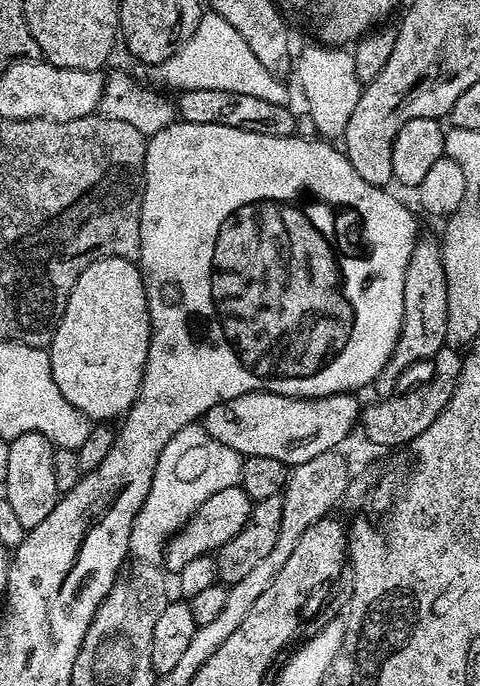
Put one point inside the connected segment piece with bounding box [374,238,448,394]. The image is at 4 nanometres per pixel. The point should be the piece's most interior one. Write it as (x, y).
(424, 294)

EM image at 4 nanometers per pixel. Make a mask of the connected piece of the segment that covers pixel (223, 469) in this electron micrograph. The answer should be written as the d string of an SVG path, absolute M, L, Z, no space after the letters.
M199 423L186 426L166 442L146 494L146 502L138 510L130 530L128 551L133 561L141 564L160 564L168 540L208 498L218 490L239 485L244 461L230 446L210 438Z

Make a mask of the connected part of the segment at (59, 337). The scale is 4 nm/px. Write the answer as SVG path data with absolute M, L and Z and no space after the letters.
M102 258L86 266L70 290L66 310L46 349L62 398L92 422L123 417L142 386L151 333L139 267L122 258Z

